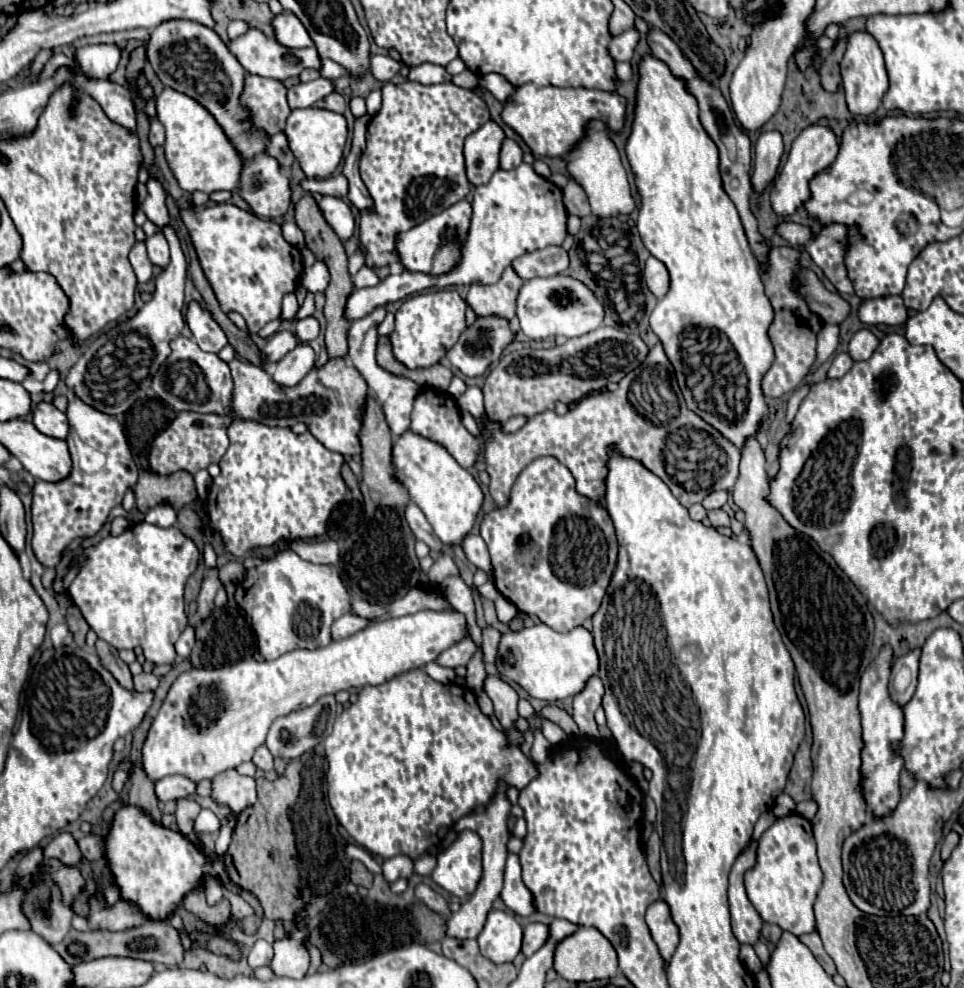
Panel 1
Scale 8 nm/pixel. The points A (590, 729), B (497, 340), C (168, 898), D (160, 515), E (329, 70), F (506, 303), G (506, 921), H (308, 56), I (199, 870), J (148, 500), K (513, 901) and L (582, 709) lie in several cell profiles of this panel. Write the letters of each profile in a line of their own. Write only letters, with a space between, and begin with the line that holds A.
A L
B
C I
D
E
F
G
H
J
K

